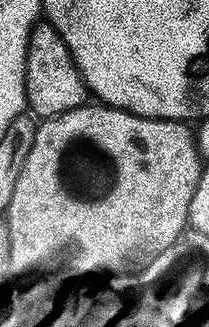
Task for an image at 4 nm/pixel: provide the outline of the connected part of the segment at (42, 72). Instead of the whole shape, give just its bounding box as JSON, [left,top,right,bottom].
[24,22,89,120]

